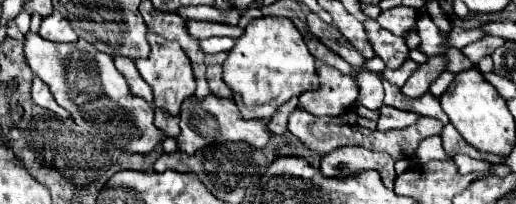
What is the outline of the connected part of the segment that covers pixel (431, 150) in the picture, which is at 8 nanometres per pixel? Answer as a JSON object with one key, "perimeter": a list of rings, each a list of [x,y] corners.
{"perimeter":[[[429,137],[423,139],[415,151],[415,157],[419,159],[419,163],[427,163],[433,159],[447,159],[443,145],[441,145],[441,137]]]}

